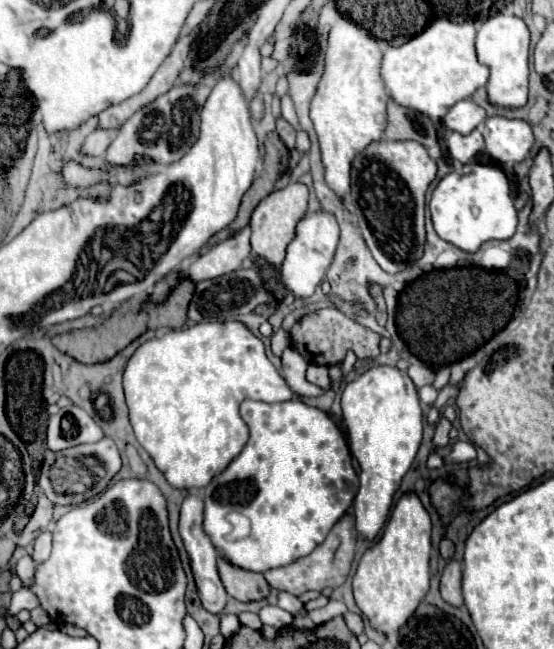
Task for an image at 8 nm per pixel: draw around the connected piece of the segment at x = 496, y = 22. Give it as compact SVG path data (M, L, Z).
M496 13L488 17L476 35L476 53L482 65L490 67L488 79L488 99L504 109L516 109L526 105L528 97L528 51L530 51L530 31L526 23L508 13Z

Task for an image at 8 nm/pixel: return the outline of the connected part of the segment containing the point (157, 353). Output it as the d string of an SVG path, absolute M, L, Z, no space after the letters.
M240 321L196 323L188 329L170 329L162 337L148 339L134 351L122 379L130 423L138 443L148 451L170 485L178 489L206 487L210 479L224 471L224 467L228 467L228 463L244 449L249 429L238 413L244 399L276 403L296 397L278 371L264 371L276 369L272 363L264 361L268 361L264 343Z

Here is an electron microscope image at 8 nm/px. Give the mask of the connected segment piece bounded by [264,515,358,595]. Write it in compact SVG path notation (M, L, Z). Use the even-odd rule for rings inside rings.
M344 515L328 533L326 541L320 543L310 555L278 569L270 569L264 573L266 581L270 587L278 591L288 591L292 595L302 595L306 591L322 591L324 587L338 587L346 581L354 553L356 553L356 541L358 541L358 531L354 525L354 515Z

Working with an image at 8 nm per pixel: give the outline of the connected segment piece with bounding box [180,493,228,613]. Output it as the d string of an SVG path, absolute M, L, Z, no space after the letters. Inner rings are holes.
M194 493L186 495L186 499L182 503L182 511L180 511L180 535L182 535L184 547L188 551L190 567L192 567L192 573L194 573L194 579L196 579L196 587L198 587L198 595L200 595L200 601L202 601L204 609L208 609L210 613L220 613L224 609L226 601L228 601L228 595L226 595L226 589L224 589L224 585L222 585L222 581L218 577L218 569L216 569L218 551L212 545L208 533L204 531L202 521L204 521L204 501Z

